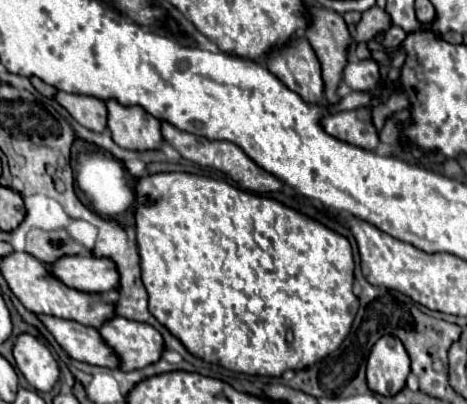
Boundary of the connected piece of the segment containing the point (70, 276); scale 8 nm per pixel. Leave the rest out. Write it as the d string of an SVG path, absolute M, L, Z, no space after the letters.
M63 257L59 263L53 263L53 275L69 287L87 293L105 293L119 289L117 265L111 259L101 257Z

